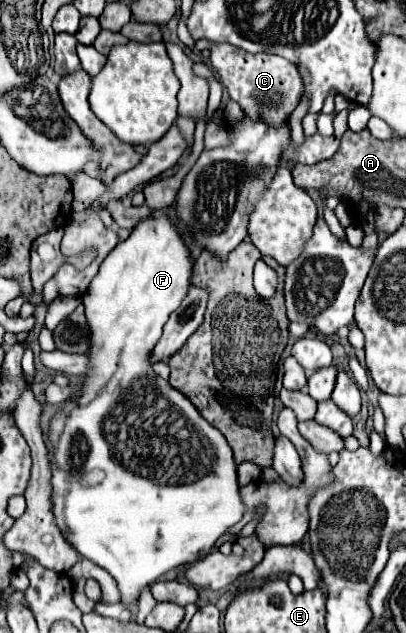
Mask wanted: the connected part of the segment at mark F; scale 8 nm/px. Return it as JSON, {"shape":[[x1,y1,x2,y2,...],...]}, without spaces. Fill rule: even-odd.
{"shape":[[154,213,150,219,142,221,138,227,134,227,134,231,130,233,130,237,122,243,116,245,116,249,104,259,104,263,100,265,100,271,96,273,96,277,92,279,86,295,82,295,82,303,86,307,84,315,90,327,90,351,88,351,88,367,90,371,86,371,84,381,82,381,82,389,76,395,76,409,72,409,66,417,66,425,64,431,60,435,58,447,54,449,52,455,52,513,54,513,54,521,60,527,64,539,70,543,70,547,74,547,82,557,90,559,92,563,96,563,98,567,106,569,118,583,118,589,122,593,122,603,132,611,134,609,134,601,140,597,142,589,154,581,160,579,160,575,180,567,180,565,190,565,194,561,198,561,198,555,206,555,212,551,216,539,220,535,224,535,232,525,236,525,246,507,242,505,242,499,238,495,238,479,236,479,236,463,232,459,232,451,228,441,222,437,220,431,216,431,216,427,212,427,200,413,198,409,180,393,176,391,166,379,158,377,150,365,150,355,154,345,158,343,160,335,162,335,162,327,168,321,170,313,176,311,182,303,182,299,186,297,188,285,190,285,190,277,192,277,192,259,190,259,190,251,184,245,182,237,178,235,178,231,174,229,174,225,162,215,162,213],[74,455,78,455,80,465,74,463],[92,471,102,471,102,479,98,483,90,483,88,473]]}

